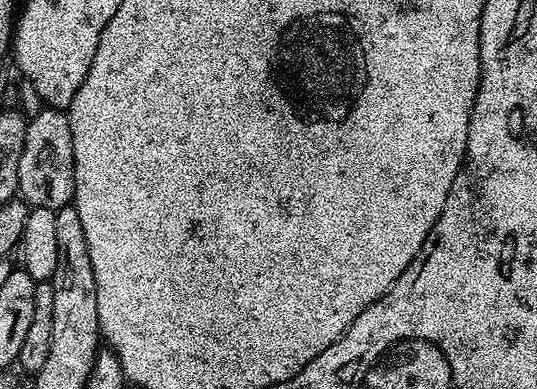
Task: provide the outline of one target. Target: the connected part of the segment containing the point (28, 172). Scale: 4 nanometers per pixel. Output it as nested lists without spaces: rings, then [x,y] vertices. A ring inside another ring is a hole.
[[[42,109],[26,124],[24,157],[20,157],[18,189],[31,208],[43,207],[58,212],[74,201],[74,154],[70,116],[62,109]]]

